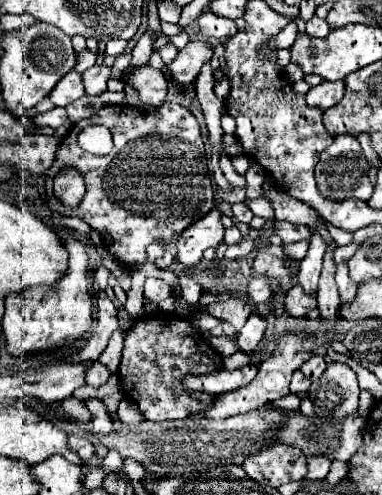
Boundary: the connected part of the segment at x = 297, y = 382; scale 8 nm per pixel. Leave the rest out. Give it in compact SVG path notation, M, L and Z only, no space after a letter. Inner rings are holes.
M295 370L293 380L291 380L291 392L295 392L295 394L299 394L299 392L307 392L309 386L311 386L311 380L305 378L305 376L301 374L301 370Z

